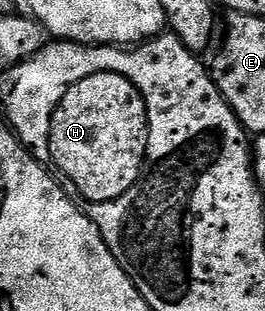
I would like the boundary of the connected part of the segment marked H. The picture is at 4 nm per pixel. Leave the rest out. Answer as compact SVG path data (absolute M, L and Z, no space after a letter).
M94 73L93 76L86 77L85 80L78 81L77 84L70 86L68 92L62 97L61 104L54 110L50 118L50 156L52 165L57 166L58 170L74 186L76 193L86 202L108 203L115 200L125 192L134 189L138 185L138 178L143 166L145 167L148 148L148 116L147 105L144 102L143 94L129 79L117 73Z

